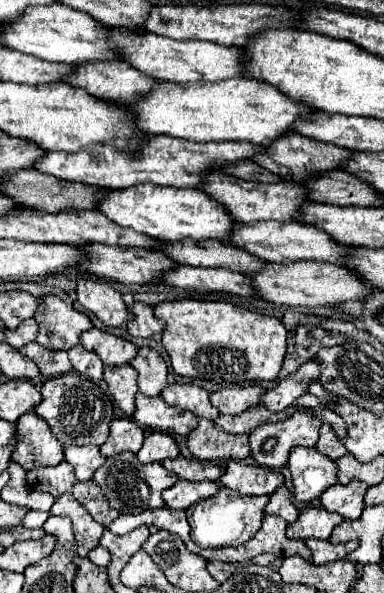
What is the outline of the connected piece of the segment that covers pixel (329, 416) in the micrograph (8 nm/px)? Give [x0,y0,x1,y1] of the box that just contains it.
[250,408,346,468]

